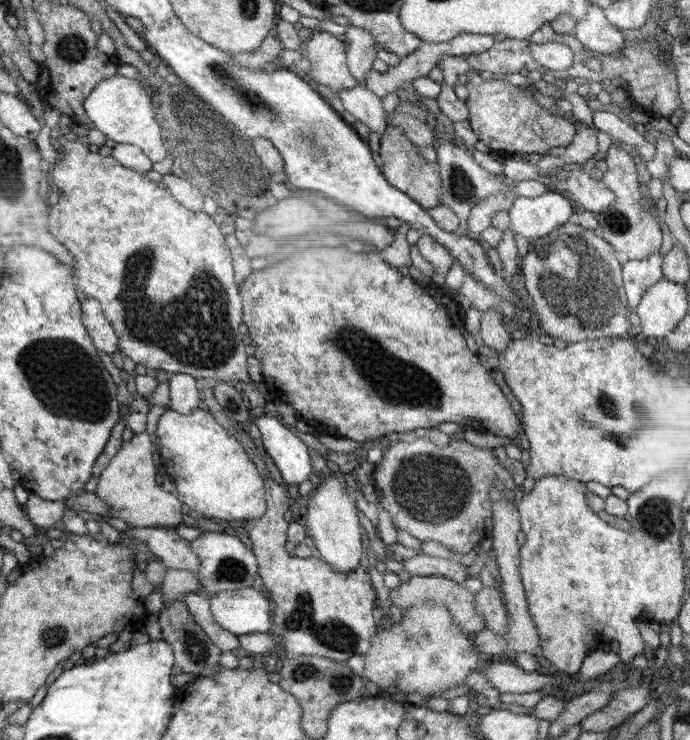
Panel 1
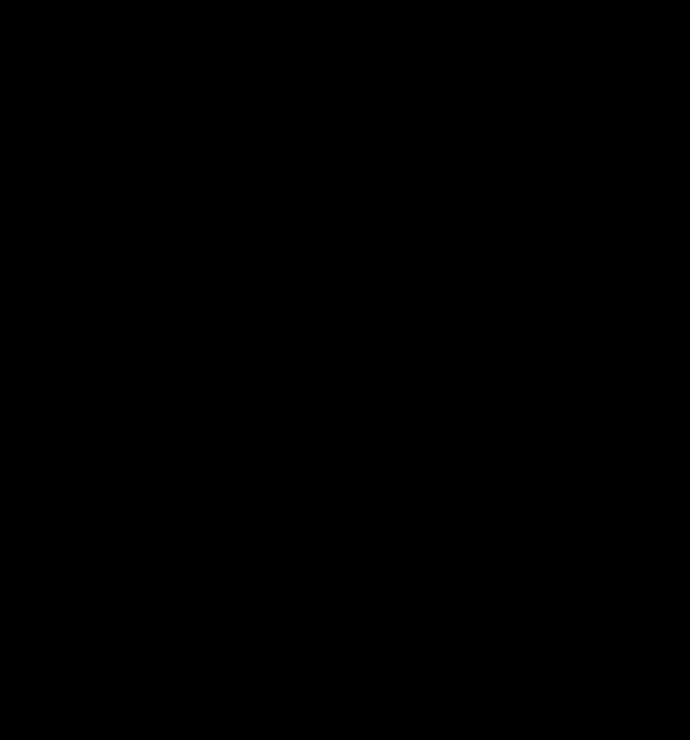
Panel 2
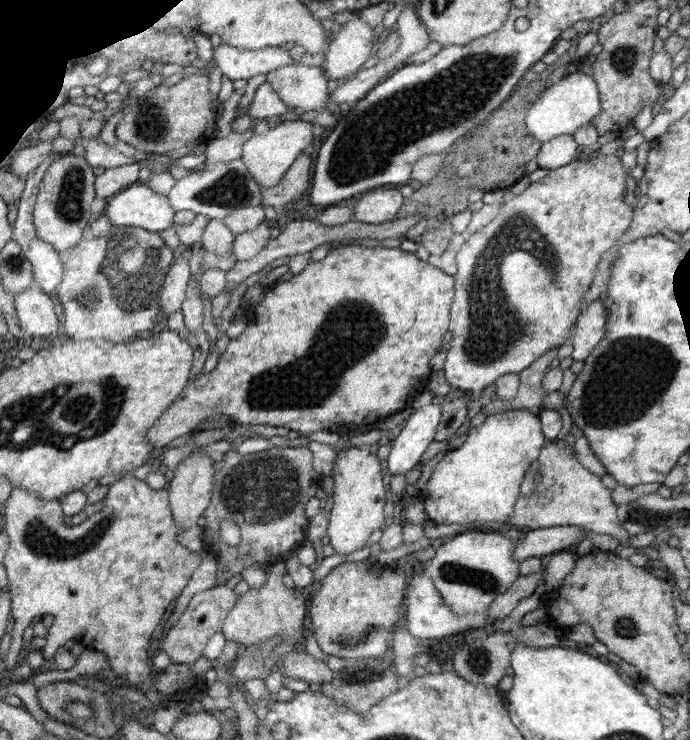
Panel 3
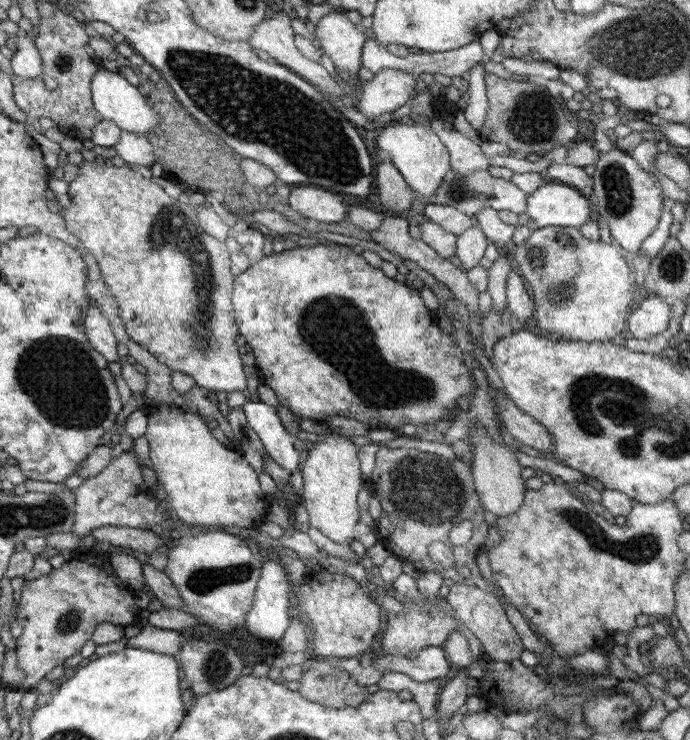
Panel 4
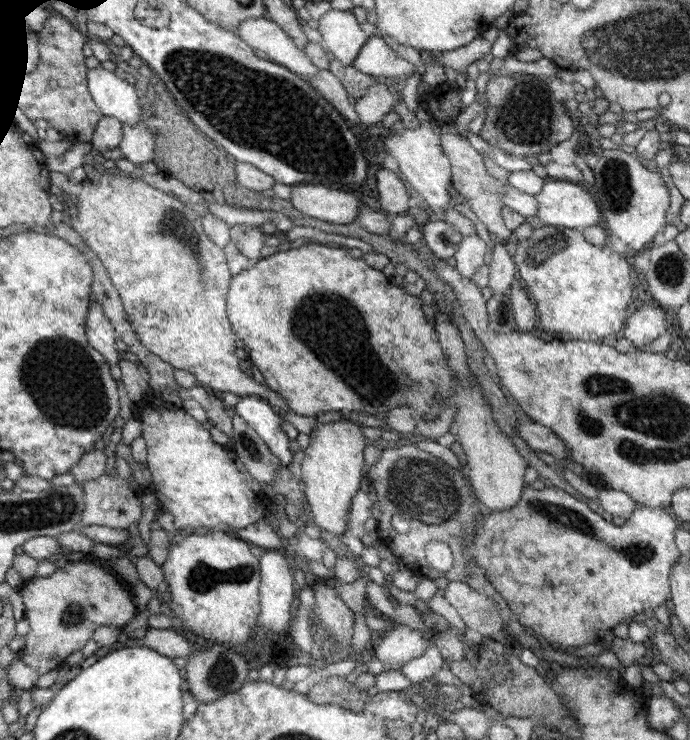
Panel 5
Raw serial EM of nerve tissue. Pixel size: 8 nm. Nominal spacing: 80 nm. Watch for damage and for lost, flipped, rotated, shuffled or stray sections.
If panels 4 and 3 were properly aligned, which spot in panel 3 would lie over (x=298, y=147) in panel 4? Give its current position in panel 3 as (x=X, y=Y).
(x=391, y=147)

